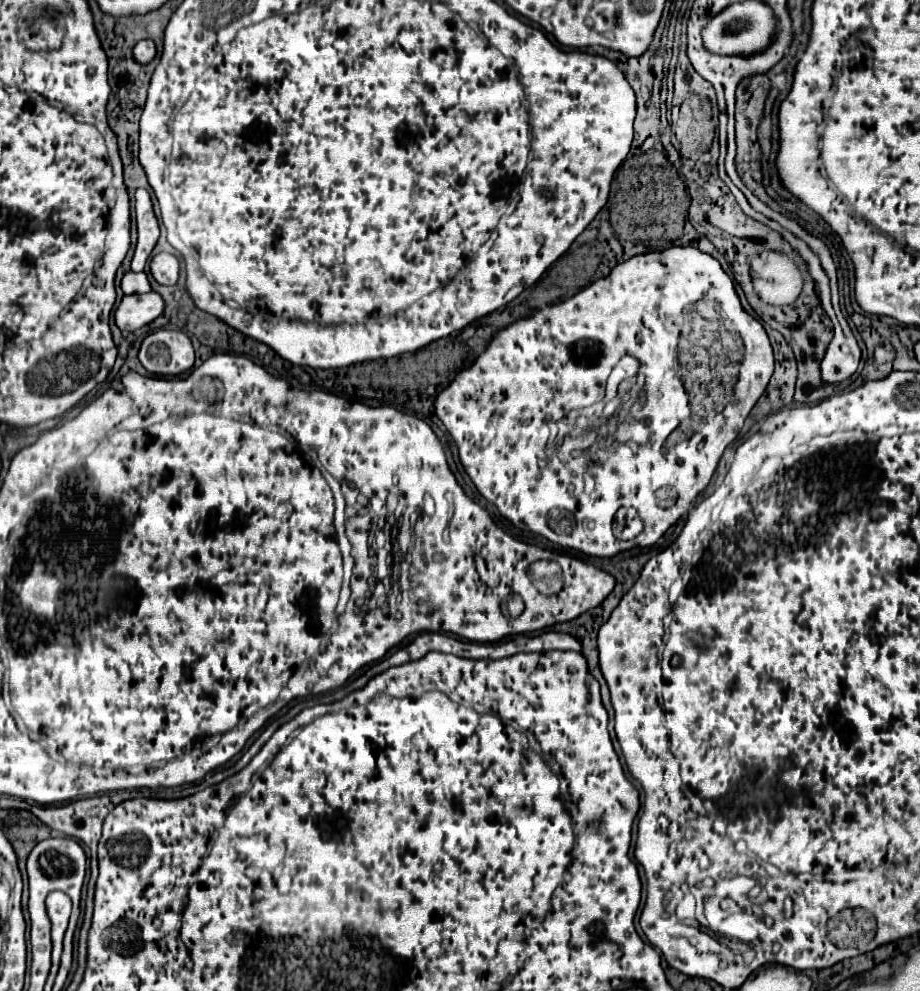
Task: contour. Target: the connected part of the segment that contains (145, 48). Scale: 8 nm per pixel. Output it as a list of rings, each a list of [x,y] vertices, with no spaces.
[[[141,40],[135,48],[133,48],[133,58],[139,64],[149,64],[155,58],[155,44],[151,40]]]

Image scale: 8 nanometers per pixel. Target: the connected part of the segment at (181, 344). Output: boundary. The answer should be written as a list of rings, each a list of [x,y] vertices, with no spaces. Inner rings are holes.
[[[157,330],[143,340],[139,360],[151,374],[179,376],[193,368],[195,352],[185,332]]]

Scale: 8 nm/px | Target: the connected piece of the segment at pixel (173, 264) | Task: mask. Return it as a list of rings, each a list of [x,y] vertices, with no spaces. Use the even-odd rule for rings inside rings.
[[[159,252],[157,256],[151,258],[151,274],[153,278],[163,284],[163,286],[173,286],[177,284],[177,278],[179,278],[179,260],[173,256],[173,254],[167,254],[167,252]]]

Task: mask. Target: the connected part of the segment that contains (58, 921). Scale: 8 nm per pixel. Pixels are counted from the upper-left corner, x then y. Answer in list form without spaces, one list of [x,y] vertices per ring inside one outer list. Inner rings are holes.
[[[51,892],[47,896],[47,914],[51,918],[51,938],[53,938],[53,970],[57,972],[61,950],[63,950],[63,934],[67,930],[69,914],[71,914],[71,900],[63,892]]]

